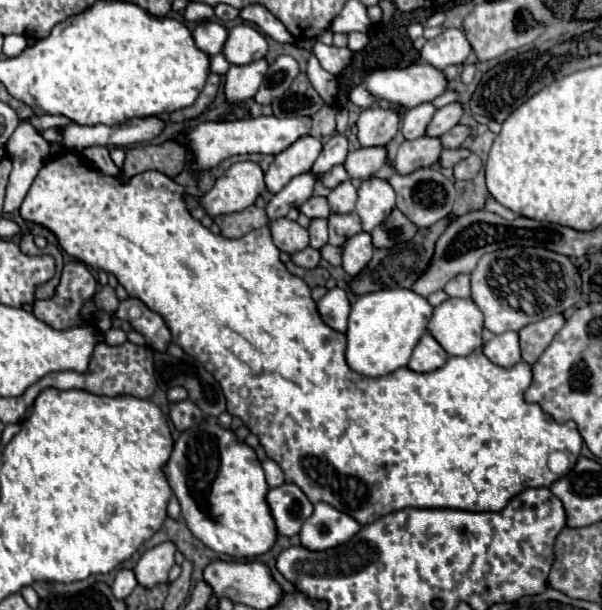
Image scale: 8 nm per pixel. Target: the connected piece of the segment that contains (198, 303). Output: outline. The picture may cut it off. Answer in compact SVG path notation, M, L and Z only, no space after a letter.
M65 149L63 153L51 157L41 171L37 173L35 181L29 187L29 195L25 197L19 213L25 221L37 223L59 239L59 245L63 251L67 251L71 257L79 259L81 263L93 267L95 271L107 271L117 277L117 281L125 287L129 297L141 299L151 311L159 313L167 327L171 329L173 343L183 347L183 351L203 363L203 367L219 381L223 395L227 399L227 411L235 417L241 417L243 423L251 429L251 433L257 433L261 445L267 451L267 457L277 461L277 465L285 473L287 483L295 483L311 503L331 503L335 509L351 515L361 525L373 523L375 519L397 511L405 507L425 507L425 509L463 509L463 511L501 511L511 497L521 493L525 487L549 487L553 481L557 481L557 475L551 473L547 467L547 459L551 451L563 451L569 455L571 465L575 465L579 451L581 451L581 435L577 431L575 423L557 423L553 417L549 419L539 405L525 403L523 393L531 385L531 367L527 363L517 363L511 369L503 369L495 363L491 363L481 351L473 351L465 357L449 357L447 363L439 371L431 373L415 373L407 367L401 367L385 377L369 379L363 375L357 375L349 369L345 363L345 335L333 331L327 327L315 307L315 301L311 297L311 289L307 283L287 271L287 267L279 259L279 249L275 247L271 239L269 227L259 227L255 231L249 231L247 235L239 239L227 239L221 235L213 235L207 227L201 225L201 221L193 219L193 215L187 209L187 203L183 199L185 189L175 183L173 179L167 179L161 171L143 171L143 175L135 175L135 179L127 179L127 183L121 181L119 175L103 175L99 169L87 165L87 161L77 155L75 151Z

